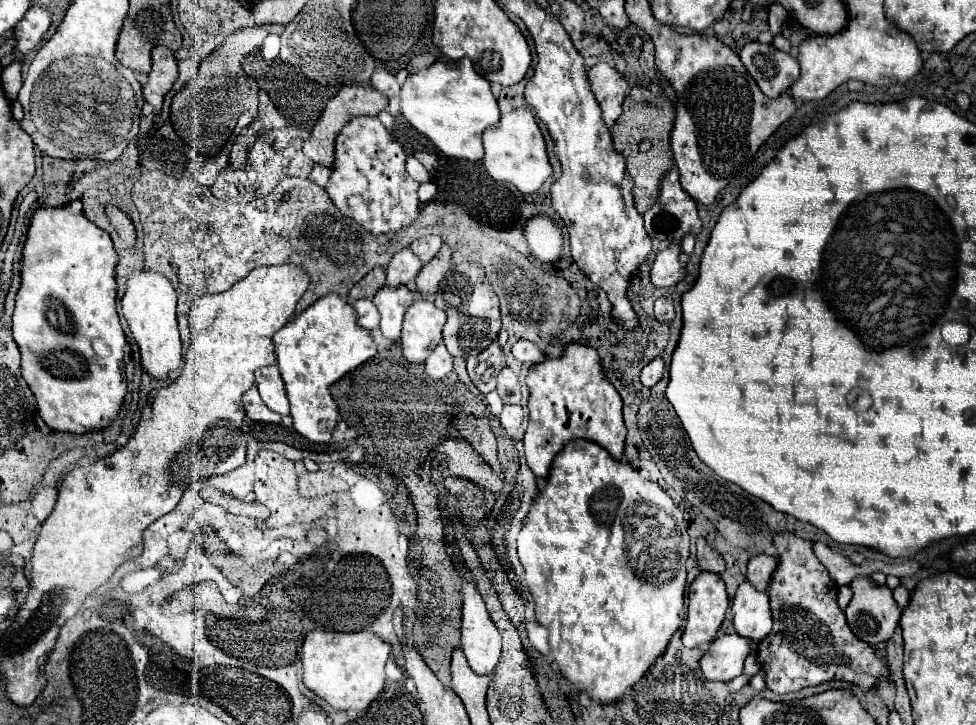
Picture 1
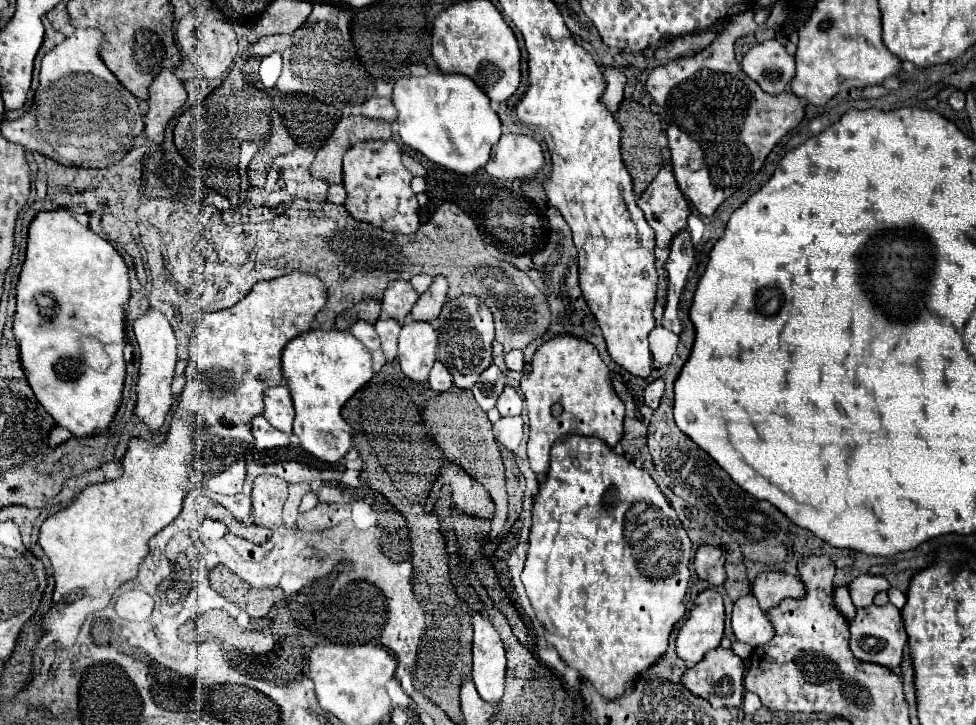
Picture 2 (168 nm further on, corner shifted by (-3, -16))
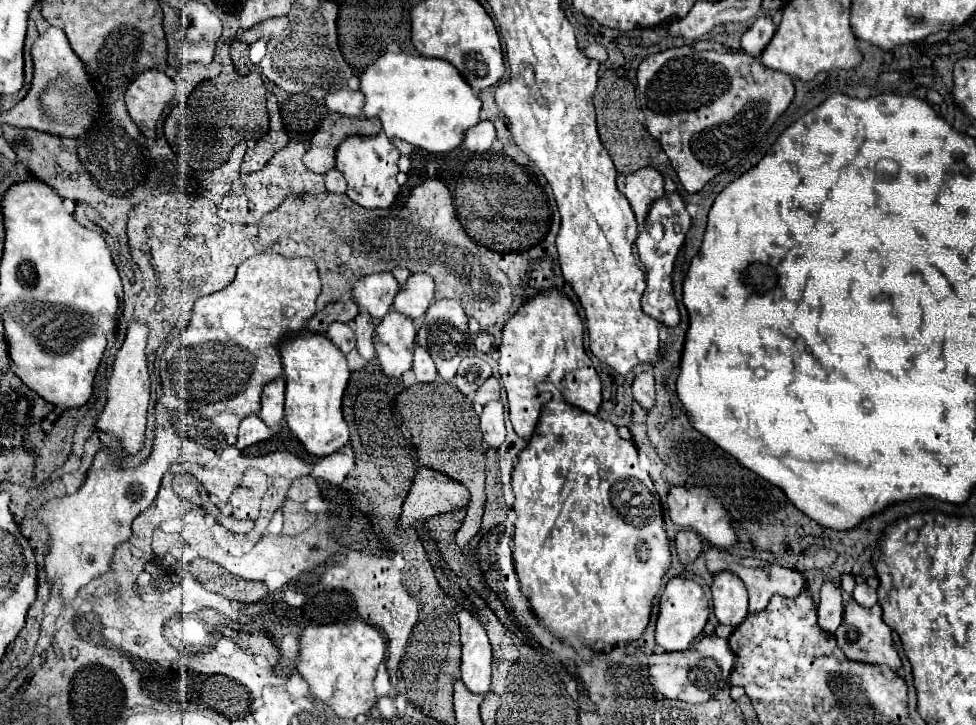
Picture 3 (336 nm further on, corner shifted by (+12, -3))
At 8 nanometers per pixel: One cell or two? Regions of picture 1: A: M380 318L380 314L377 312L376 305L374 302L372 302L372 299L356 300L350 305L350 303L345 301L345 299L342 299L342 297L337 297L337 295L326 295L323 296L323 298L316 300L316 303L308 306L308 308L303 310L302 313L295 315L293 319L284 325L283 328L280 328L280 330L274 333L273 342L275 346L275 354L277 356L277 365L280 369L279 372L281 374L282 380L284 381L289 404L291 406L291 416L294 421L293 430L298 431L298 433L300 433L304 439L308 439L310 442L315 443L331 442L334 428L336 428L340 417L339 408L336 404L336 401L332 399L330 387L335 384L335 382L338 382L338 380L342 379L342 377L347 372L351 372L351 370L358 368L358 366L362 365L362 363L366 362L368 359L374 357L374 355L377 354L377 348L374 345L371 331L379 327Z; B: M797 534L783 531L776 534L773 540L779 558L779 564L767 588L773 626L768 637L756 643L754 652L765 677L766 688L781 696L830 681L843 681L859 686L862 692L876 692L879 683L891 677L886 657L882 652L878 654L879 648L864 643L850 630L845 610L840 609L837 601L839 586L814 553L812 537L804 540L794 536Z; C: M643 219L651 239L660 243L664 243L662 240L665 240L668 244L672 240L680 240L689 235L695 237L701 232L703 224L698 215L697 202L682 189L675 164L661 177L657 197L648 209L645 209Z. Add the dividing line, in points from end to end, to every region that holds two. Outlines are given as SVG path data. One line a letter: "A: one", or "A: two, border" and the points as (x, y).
A: two, border (351, 304), (355, 311), (356, 322), (361, 327), (370, 331)
B: one
C: one

